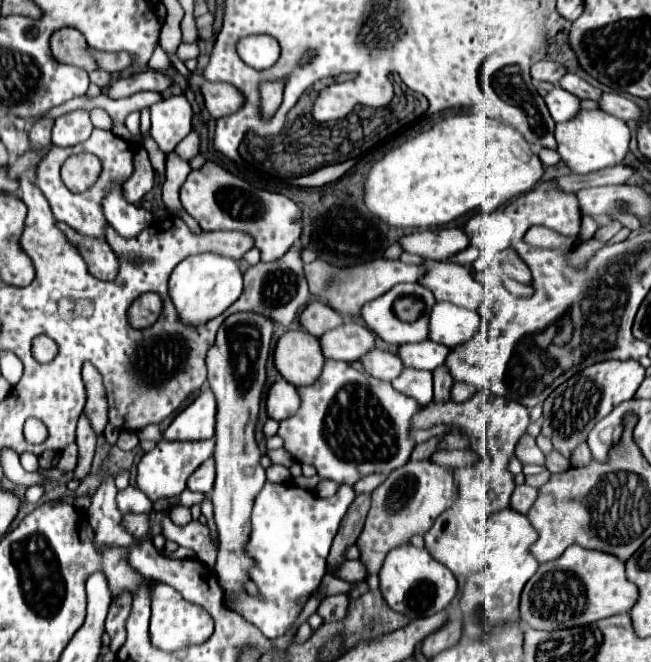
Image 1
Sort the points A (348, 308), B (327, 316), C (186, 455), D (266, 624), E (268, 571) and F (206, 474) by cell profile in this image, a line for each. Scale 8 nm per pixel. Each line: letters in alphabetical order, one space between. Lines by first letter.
A
B
C
D E
F

